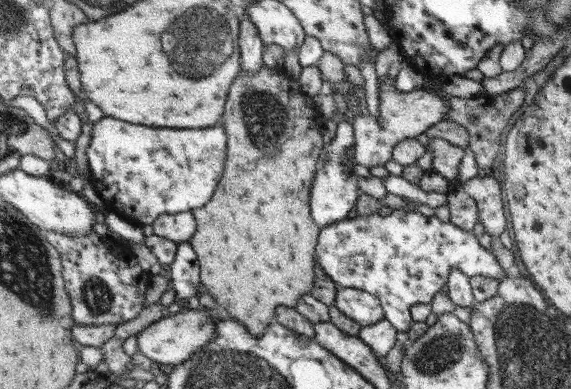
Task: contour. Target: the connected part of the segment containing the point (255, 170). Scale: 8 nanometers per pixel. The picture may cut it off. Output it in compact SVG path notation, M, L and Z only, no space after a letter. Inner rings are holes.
M264 64L258 73L246 73L241 69L226 105L224 127L230 135L230 151L226 173L218 185L220 191L216 191L212 205L220 203L246 207L206 205L198 211L192 211L198 219L198 235L195 234L190 242L202 265L202 283L206 285L208 293L212 293L216 303L228 311L230 317L246 324L251 333L258 337L263 336L272 321L275 321L278 306L295 308L298 300L313 290L317 263L314 255L317 255L318 237L322 230L310 215L310 189L323 154L322 125L326 117L320 115L319 109L310 111L311 97L308 94L280 95L282 91L286 93L286 83L292 87L292 79L286 77L284 64L272 69Z

